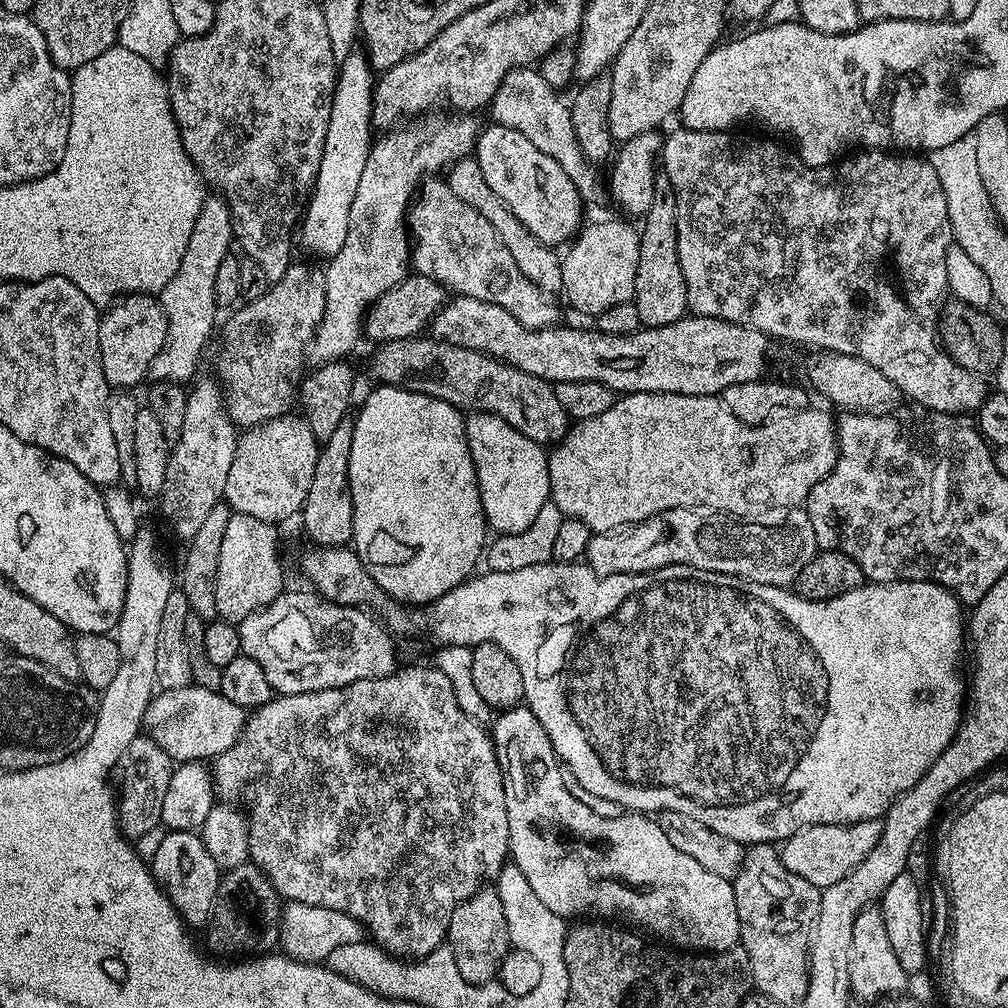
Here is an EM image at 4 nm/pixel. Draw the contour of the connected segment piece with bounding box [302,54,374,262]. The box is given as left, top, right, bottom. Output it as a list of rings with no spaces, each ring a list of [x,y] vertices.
[[[353,54],[339,61],[328,132],[324,135],[322,145],[320,175],[312,187],[310,202],[304,205],[302,217],[304,248],[312,252],[313,261],[333,260],[336,252],[342,250],[344,236],[350,231],[350,202],[356,201],[359,172],[365,169],[370,147],[368,132],[370,133],[373,87],[374,69],[368,63],[367,55]]]

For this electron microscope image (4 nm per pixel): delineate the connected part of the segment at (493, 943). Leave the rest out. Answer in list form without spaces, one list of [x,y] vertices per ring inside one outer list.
[[[481,886],[473,896],[461,902],[454,910],[448,927],[447,947],[452,949],[454,962],[458,962],[462,978],[471,984],[493,983],[500,975],[502,958],[506,958],[510,950],[505,897],[488,887]]]

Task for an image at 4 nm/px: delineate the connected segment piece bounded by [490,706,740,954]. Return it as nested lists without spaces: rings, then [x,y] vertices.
[[[517,706],[515,708],[505,708],[499,713],[496,721],[493,719],[490,724],[490,735],[492,745],[498,758],[498,766],[504,775],[504,789],[506,790],[506,818],[510,822],[510,842],[508,850],[511,863],[516,863],[516,868],[520,871],[519,879],[530,886],[530,890],[554,913],[561,918],[568,916],[580,916],[576,918],[603,918],[608,922],[619,922],[624,926],[631,926],[636,930],[643,930],[645,933],[653,932],[656,936],[661,936],[669,945],[680,950],[695,950],[700,954],[711,954],[713,952],[724,952],[727,948],[735,948],[740,944],[740,923],[738,922],[738,906],[734,902],[734,890],[732,881],[726,878],[718,878],[718,874],[713,874],[711,870],[706,870],[706,866],[694,862],[694,858],[682,854],[670,838],[666,838],[664,831],[660,829],[659,823],[655,819],[644,814],[621,814],[619,816],[603,816],[596,812],[595,807],[587,799],[581,798],[575,791],[568,789],[569,781],[566,779],[565,769],[562,767],[554,746],[542,730],[542,722],[530,711],[527,706]]]

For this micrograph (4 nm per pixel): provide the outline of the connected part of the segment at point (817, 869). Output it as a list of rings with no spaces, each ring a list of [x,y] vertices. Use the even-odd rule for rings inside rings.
[[[880,820],[806,826],[779,845],[780,860],[786,870],[798,874],[798,878],[806,878],[806,882],[823,890],[846,878],[846,874],[850,874],[850,870],[854,870],[854,866],[858,866],[858,862],[862,862],[874,846],[878,846],[881,827]]]

